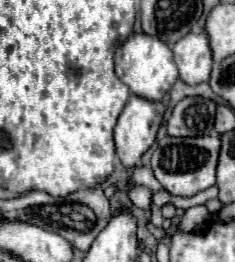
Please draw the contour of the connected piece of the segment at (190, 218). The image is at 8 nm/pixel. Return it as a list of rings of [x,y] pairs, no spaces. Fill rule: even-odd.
[[[204,204],[192,206],[192,208],[186,210],[186,214],[184,214],[184,218],[182,218],[182,222],[178,224],[176,230],[178,232],[192,232],[196,226],[202,226],[204,224],[206,216],[208,216],[208,210],[206,210]]]

